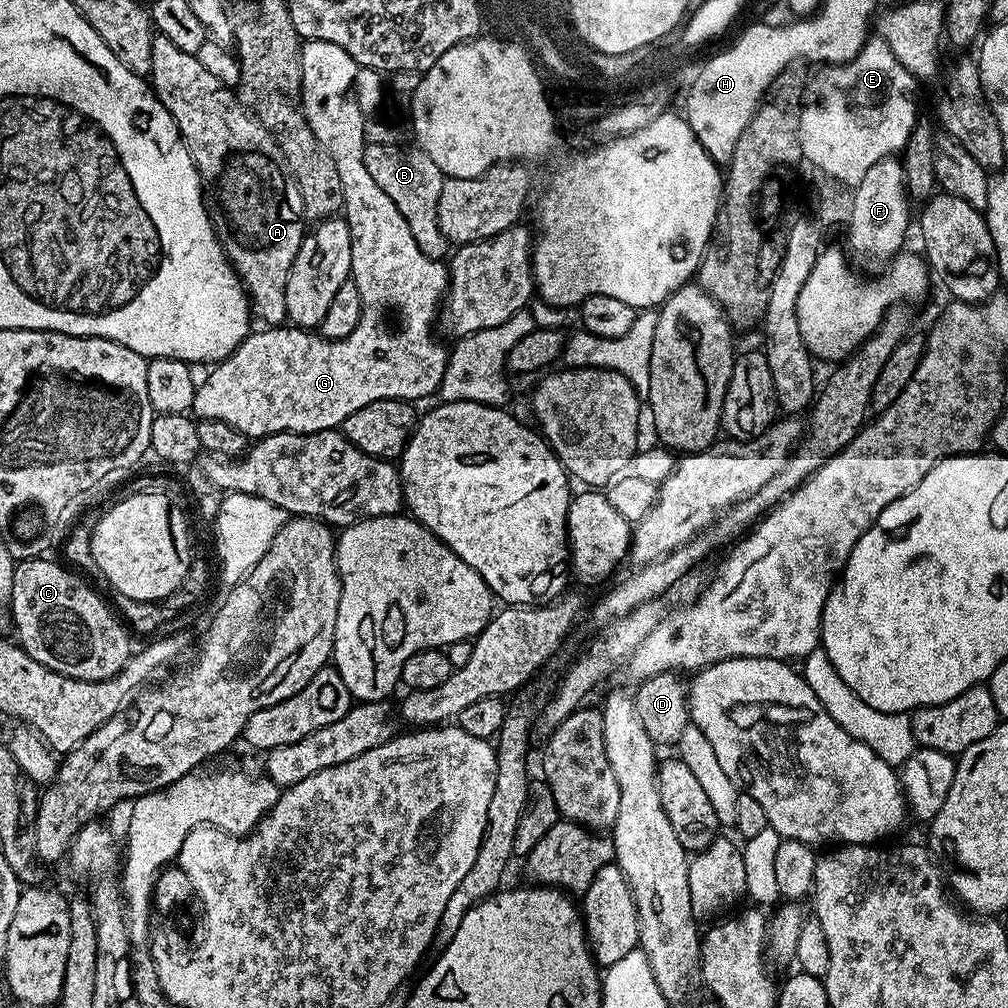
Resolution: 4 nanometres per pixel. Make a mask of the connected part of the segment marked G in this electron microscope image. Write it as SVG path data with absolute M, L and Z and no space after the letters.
M321 40L303 41L300 65L300 91L308 125L314 130L318 142L324 144L330 158L334 158L338 179L342 182L342 219L348 223L352 239L350 278L358 286L358 294L362 294L362 318L358 318L354 334L345 340L326 340L319 334L295 326L268 326L263 329L265 332L253 331L225 360L209 371L213 372L205 380L199 381L191 411L200 420L226 422L226 426L234 426L249 438L275 432L330 432L339 429L354 410L362 410L362 406L370 406L370 402L417 402L427 396L435 397L448 365L449 349L443 348L432 333L432 323L438 320L450 287L448 270L444 260L431 260L418 250L418 242L414 242L406 218L398 214L398 206L390 202L382 186L374 182L370 170L366 170L364 150L368 133L366 112L356 97L358 66L342 46Z

